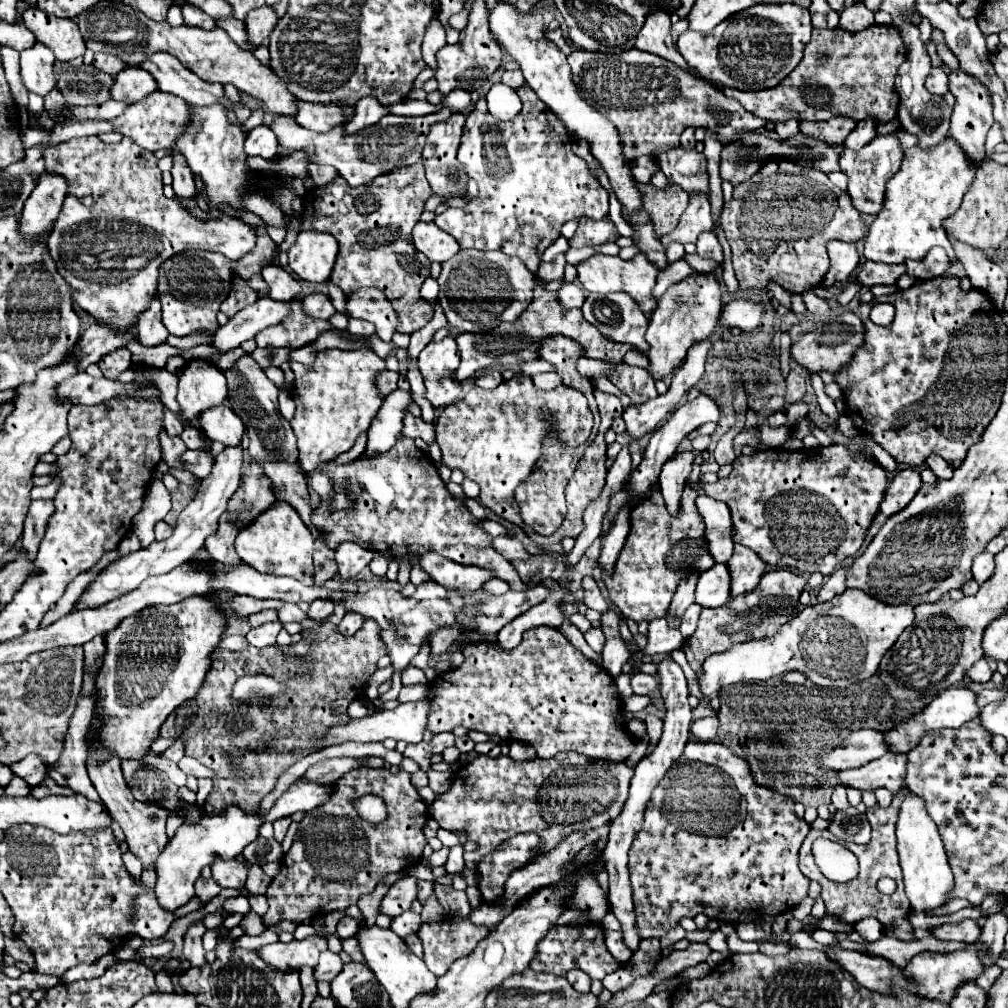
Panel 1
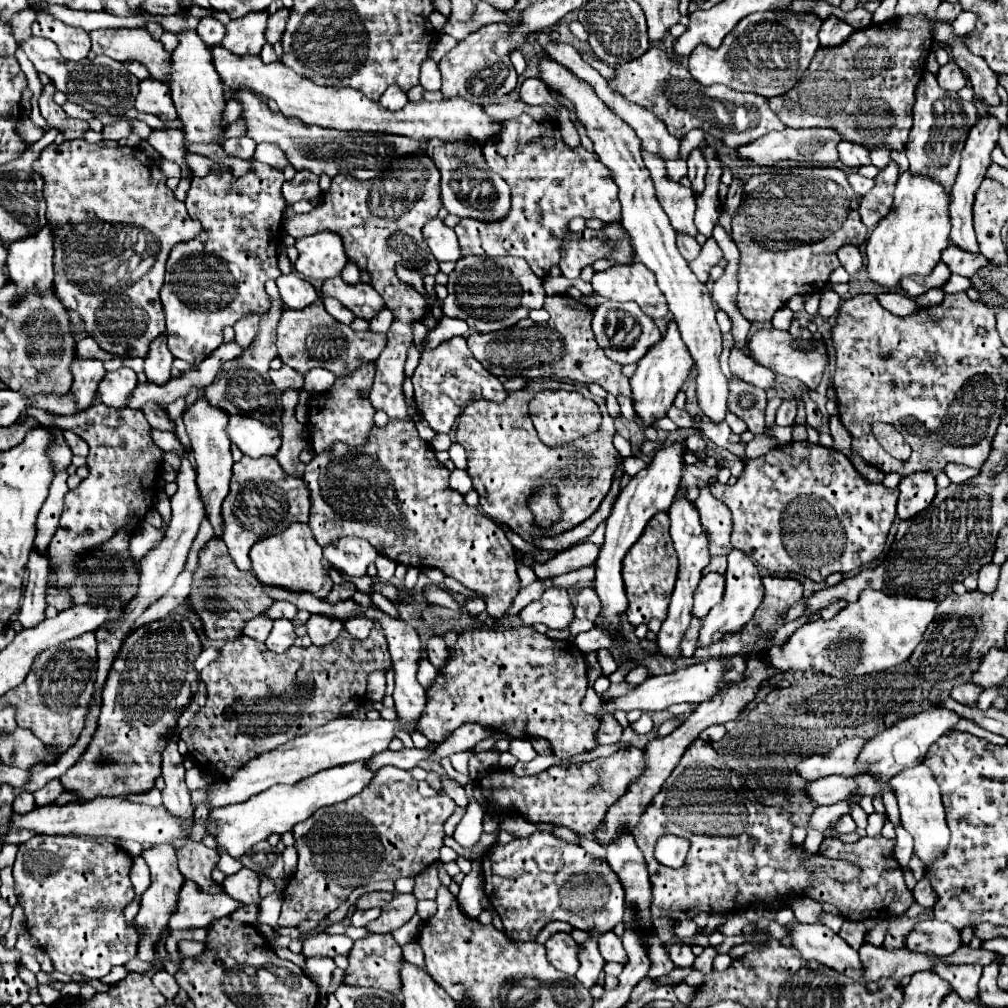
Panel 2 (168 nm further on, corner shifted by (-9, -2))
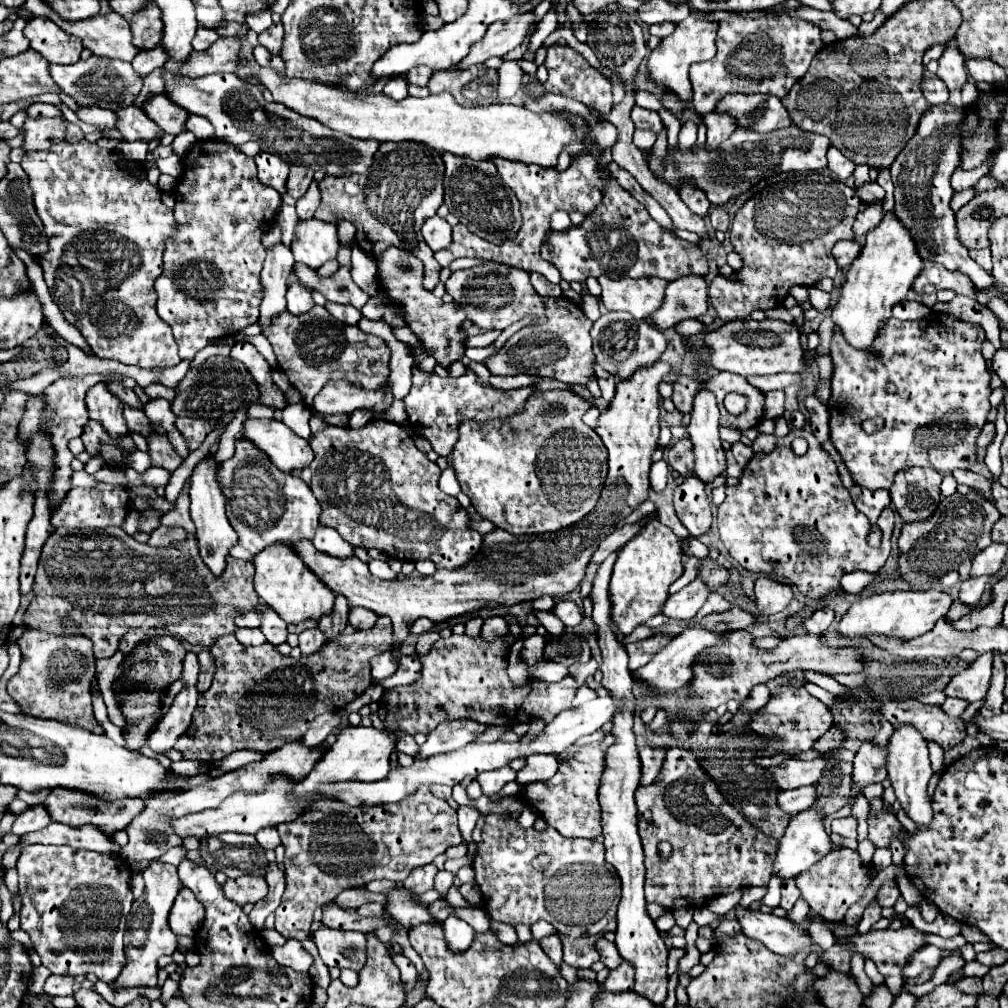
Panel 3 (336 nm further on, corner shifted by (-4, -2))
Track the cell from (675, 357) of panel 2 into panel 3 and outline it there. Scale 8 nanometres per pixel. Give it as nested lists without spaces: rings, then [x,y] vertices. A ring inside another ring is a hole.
[[[654,363],[652,367],[646,369],[638,369],[632,379],[628,381],[620,381],[616,385],[616,395],[612,399],[612,403],[608,405],[608,409],[604,413],[600,413],[598,423],[594,427],[594,431],[600,435],[600,439],[604,441],[606,449],[608,449],[608,477],[602,489],[602,495],[596,503],[596,507],[592,509],[592,513],[588,513],[588,517],[584,517],[584,521],[578,521],[576,525],[570,525],[568,529],[560,529],[560,533],[544,533],[544,535],[536,535],[536,537],[528,537],[528,535],[510,535],[504,529],[494,529],[490,533],[484,535],[480,553],[476,553],[476,557],[472,557],[472,561],[468,561],[468,565],[460,567],[460,569],[438,569],[434,575],[430,577],[398,577],[394,581],[384,581],[378,579],[370,573],[368,565],[364,561],[360,561],[358,557],[346,557],[346,559],[338,559],[338,557],[328,557],[326,553],[320,553],[312,541],[298,541],[296,545],[292,545],[292,549],[296,551],[296,555],[304,561],[304,565],[308,565],[308,569],[312,569],[312,573],[334,593],[340,593],[348,599],[348,605],[352,607],[372,607],[374,613],[378,615],[386,615],[392,619],[392,627],[394,627],[394,639],[388,651],[376,655],[372,659],[372,677],[376,683],[380,683],[382,679],[390,677],[392,673],[396,673],[398,669],[398,659],[392,655],[394,647],[400,647],[406,637],[410,635],[410,627],[416,619],[420,617],[428,617],[432,623],[448,623],[460,615],[466,613],[474,613],[480,609],[496,609],[496,607],[510,607],[510,605],[520,605],[526,601],[534,601],[542,595],[550,595],[552,599],[562,599],[564,595],[572,593],[586,569],[588,563],[592,559],[592,553],[598,549],[598,543],[608,535],[614,533],[614,529],[618,527],[618,523],[622,519],[626,519],[638,505],[642,505],[648,499],[648,491],[650,491],[650,465],[652,465],[652,453],[658,447],[658,421],[660,421],[660,393],[658,393],[658,383],[664,379],[664,375],[670,373],[670,365],[668,363]]]

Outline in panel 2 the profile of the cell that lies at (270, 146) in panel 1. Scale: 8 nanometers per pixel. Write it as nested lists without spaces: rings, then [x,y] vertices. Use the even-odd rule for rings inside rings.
[[[269,143],[257,145],[253,159],[261,161],[261,163],[267,163],[267,165],[273,165],[275,169],[283,169],[289,163],[285,153],[281,153],[281,149],[277,149],[277,145],[269,145]]]

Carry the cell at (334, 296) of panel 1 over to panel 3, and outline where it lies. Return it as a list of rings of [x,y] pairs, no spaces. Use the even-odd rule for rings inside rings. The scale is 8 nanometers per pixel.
[[[341,220],[337,225],[337,230],[341,245],[348,245],[354,240],[356,228],[352,222]]]

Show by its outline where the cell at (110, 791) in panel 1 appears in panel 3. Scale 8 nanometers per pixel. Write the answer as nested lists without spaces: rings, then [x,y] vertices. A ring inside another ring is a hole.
[[[152,863],[144,873],[146,891],[136,903],[132,905],[132,915],[126,919],[126,933],[124,933],[124,953],[126,953],[126,965],[120,973],[120,977],[114,981],[116,989],[130,989],[130,987],[156,987],[156,975],[158,967],[156,961],[162,955],[172,955],[176,951],[176,935],[168,927],[168,913],[172,909],[172,903],[180,891],[180,879],[174,865],[164,863]]]

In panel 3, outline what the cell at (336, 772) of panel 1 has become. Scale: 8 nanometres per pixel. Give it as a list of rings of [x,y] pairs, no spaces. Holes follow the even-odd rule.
[[[446,721],[444,725],[438,725],[430,733],[418,757],[432,757],[438,753],[460,749],[476,741],[484,731],[486,731],[486,725],[480,725],[478,721]]]

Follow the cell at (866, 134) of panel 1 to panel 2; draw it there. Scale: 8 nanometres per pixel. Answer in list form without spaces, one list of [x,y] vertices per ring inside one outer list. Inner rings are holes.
[[[841,141],[839,143],[839,161],[847,167],[861,167],[869,165],[871,149],[865,149],[865,145],[853,145],[851,141]]]

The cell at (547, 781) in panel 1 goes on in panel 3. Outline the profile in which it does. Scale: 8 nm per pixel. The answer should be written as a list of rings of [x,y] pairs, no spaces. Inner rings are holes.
[[[584,745],[576,751],[570,761],[562,761],[556,775],[548,781],[536,781],[514,795],[522,797],[536,813],[564,837],[588,837],[594,839],[602,833],[600,823],[600,803],[598,803],[598,785],[604,771],[604,751],[594,745]]]

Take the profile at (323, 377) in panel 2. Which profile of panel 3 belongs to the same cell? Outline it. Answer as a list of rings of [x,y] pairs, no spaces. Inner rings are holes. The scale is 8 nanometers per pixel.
[[[368,409],[355,410],[350,414],[350,418],[349,428],[359,430],[364,428],[364,426],[368,424],[368,421],[372,420],[373,414],[372,411],[368,411]]]

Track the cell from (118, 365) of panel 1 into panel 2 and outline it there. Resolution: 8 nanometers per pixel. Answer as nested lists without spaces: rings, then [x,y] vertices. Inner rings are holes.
[[[121,367],[117,371],[107,373],[99,383],[97,391],[105,405],[121,409],[121,407],[127,407],[127,397],[133,391],[133,385],[137,385],[135,371],[129,367]]]

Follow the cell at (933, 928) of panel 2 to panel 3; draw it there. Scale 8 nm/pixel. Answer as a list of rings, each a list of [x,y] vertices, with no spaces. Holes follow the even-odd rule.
[[[910,925],[904,927],[904,929],[898,929],[898,931],[894,931],[894,929],[882,929],[882,931],[870,929],[870,931],[864,933],[864,935],[854,933],[854,935],[850,935],[850,937],[842,937],[842,939],[838,939],[838,941],[840,941],[840,943],[848,943],[848,945],[850,945],[856,953],[860,953],[864,959],[872,959],[872,961],[876,963],[878,971],[886,977],[886,987],[890,989],[892,997],[902,989],[902,967],[908,963],[908,957],[926,943],[926,941],[924,941],[924,933],[918,931],[918,929],[914,929],[914,927],[910,927]]]

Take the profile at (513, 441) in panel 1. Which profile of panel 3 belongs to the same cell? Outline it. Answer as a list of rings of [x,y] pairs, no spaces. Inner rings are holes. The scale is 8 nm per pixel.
[[[552,389],[540,397],[532,395],[524,411],[520,415],[514,415],[510,423],[502,427],[498,421],[492,421],[488,425],[468,421],[460,425],[460,439],[452,451],[450,465],[456,473],[462,493],[470,497],[476,513],[512,535],[538,535],[560,531],[586,517],[600,497],[608,467],[604,443],[594,431],[590,433],[590,427],[580,423],[582,415],[584,399],[580,395],[572,391]],[[550,403],[566,403],[566,417],[546,415],[544,405]]]

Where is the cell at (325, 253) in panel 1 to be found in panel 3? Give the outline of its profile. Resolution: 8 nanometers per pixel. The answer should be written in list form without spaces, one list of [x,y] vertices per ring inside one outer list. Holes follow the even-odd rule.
[[[318,219],[298,221],[296,233],[290,245],[294,259],[300,263],[306,263],[312,269],[318,269],[330,259],[336,259],[338,247],[340,247],[340,241],[338,241],[336,225],[318,221]]]

